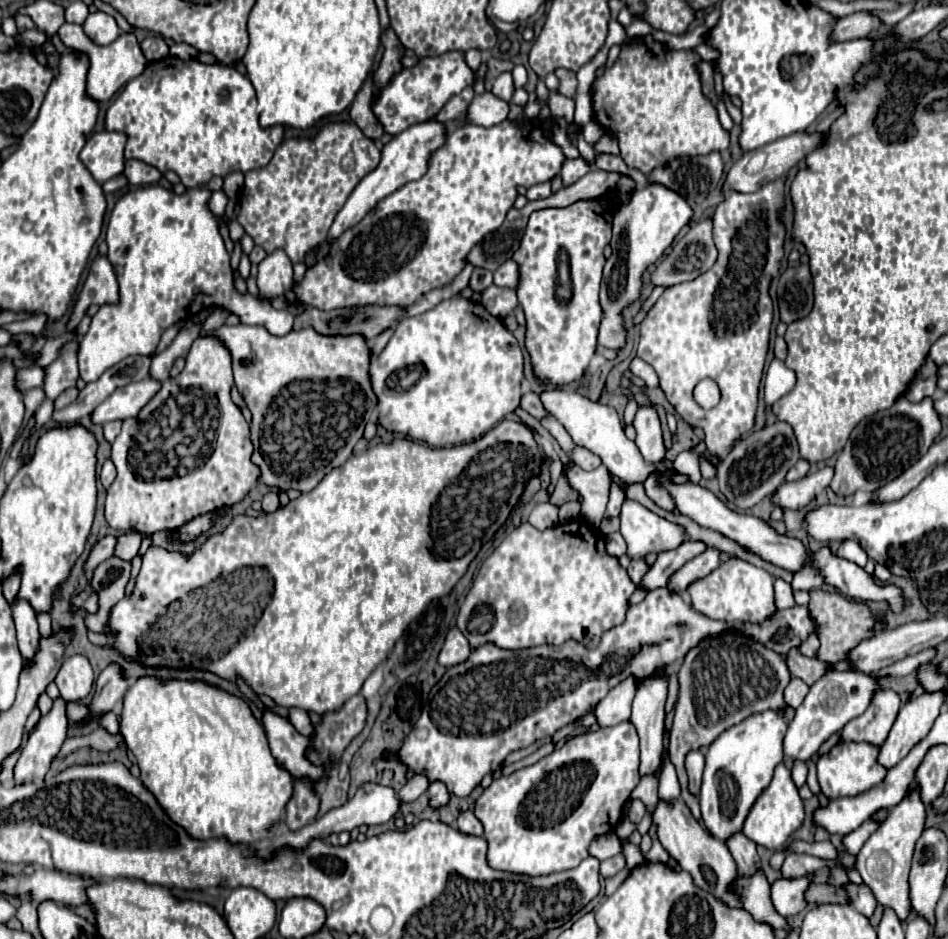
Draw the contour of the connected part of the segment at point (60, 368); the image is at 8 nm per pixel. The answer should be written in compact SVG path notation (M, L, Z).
M76 342L66 344L64 350L60 352L58 360L46 368L46 382L44 382L46 398L54 400L66 388L76 386L76 380L78 380L76 350L78 350L78 344Z

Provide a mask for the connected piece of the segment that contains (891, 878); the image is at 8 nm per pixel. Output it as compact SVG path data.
M910 790L898 806L890 808L888 820L866 840L862 850L856 856L856 864L852 866L862 876L864 884L874 890L876 900L882 906L892 908L900 922L910 916L910 888L908 888L908 872L910 860L914 852L914 844L920 838L924 824L926 824L926 810L928 806L918 798L918 790Z

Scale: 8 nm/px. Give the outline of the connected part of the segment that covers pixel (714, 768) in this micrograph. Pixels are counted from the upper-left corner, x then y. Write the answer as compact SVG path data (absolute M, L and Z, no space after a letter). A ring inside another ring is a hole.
M764 710L762 714L752 714L746 722L730 726L730 730L724 730L710 746L706 746L700 808L706 828L716 838L726 840L730 834L742 830L750 806L770 784L776 764L782 762L782 738L786 731L787 724L778 712Z

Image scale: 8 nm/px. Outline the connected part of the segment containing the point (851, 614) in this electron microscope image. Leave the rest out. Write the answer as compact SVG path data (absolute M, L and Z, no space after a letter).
M810 590L808 608L810 608L812 616L816 618L816 622L820 624L820 630L818 630L820 648L818 648L818 652L814 656L820 662L832 662L832 664L840 662L842 658L846 658L850 648L854 648L860 640L864 640L864 638L874 634L872 632L872 618L870 618L870 612L866 608L866 604L850 602L838 592Z

